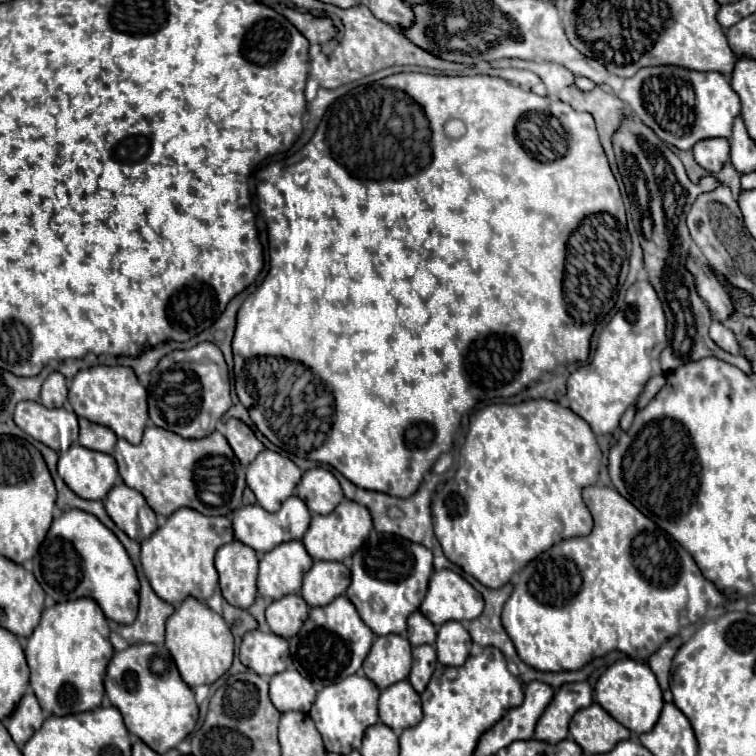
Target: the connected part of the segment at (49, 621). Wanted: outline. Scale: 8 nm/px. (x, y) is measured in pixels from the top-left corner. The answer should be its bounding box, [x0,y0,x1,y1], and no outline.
[25,599,113,715]

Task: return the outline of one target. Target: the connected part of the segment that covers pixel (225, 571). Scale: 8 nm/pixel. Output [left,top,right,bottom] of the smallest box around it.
[215,539,257,607]

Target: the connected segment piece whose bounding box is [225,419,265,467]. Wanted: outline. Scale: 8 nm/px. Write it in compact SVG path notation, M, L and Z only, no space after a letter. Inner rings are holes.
M229 419L227 423L225 423L225 437L227 437L227 441L229 441L229 445L231 445L231 449L235 451L235 455L237 455L237 459L241 461L241 465L243 467L247 467L255 457L257 457L257 453L261 453L265 447L263 447L263 443L255 437L255 433L243 423L243 421L239 421L239 419Z

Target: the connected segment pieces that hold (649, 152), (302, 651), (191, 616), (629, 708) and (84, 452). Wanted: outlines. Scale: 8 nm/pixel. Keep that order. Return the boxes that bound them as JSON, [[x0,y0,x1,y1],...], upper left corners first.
[[613,117,751,375],[289,597,373,691],[165,597,233,689],[595,659,663,735],[59,445,117,499]]

